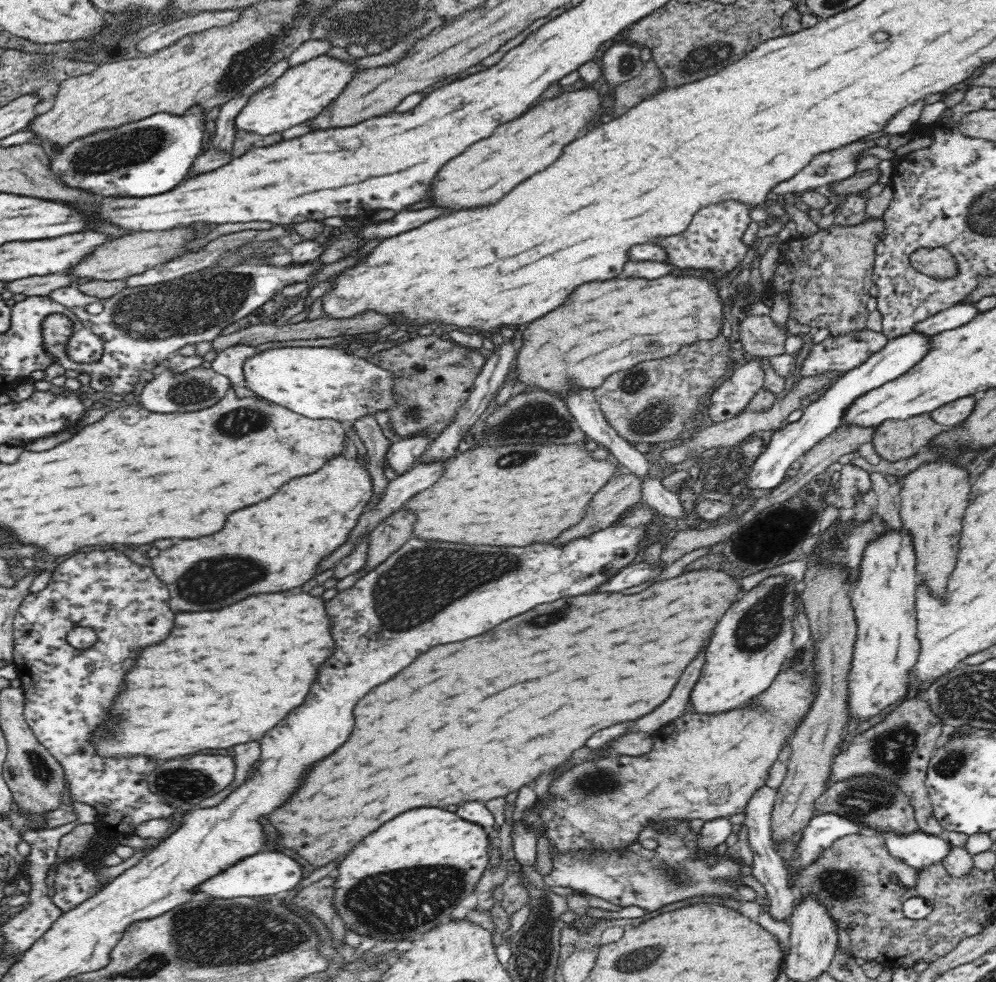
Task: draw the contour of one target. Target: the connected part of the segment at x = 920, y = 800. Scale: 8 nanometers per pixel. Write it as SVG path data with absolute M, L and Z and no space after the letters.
M914 693L891 710L878 724L859 732L852 739L847 750L833 760L828 783L850 780L862 774L888 780L901 788L910 799L919 830L941 836L944 830L933 813L925 780L929 760L933 751L940 745L946 730L947 727L942 724L940 717L930 711L928 701L921 698L920 693Z

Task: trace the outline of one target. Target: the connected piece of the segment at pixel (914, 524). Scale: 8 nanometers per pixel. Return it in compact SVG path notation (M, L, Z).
M940 458L934 463L920 465L913 472L893 480L903 528L914 536L918 560L916 570L924 574L924 582L930 586L934 596L942 596L946 592L948 576L956 566L962 518L970 496L968 478L968 472L960 464L952 464L952 460Z

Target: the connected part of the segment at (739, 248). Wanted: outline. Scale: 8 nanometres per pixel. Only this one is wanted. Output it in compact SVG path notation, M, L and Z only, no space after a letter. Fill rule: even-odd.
M730 200L724 204L712 204L696 212L696 216L692 217L684 232L674 236L654 238L652 243L666 250L664 263L672 264L674 268L708 270L716 274L718 278L722 278L724 274L728 274L736 267L748 250L748 245L742 243L742 235L752 221L749 215L751 210L752 207L737 200Z

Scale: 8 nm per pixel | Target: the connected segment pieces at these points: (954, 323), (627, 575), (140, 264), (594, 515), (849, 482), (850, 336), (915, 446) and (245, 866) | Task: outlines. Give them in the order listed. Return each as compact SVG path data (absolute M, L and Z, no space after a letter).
M958 303L946 310L937 312L930 318L920 320L912 328L912 331L918 331L932 337L939 332L968 324L972 318L978 316L978 313L980 313L980 309L976 309L976 303Z
M646 561L641 563L630 564L627 567L619 570L615 575L612 575L608 582L600 584L596 592L620 592L624 588L632 588L632 586L638 586L646 580L652 580L654 576L660 574L662 568L654 568L650 566Z
M176 227L164 231L138 231L125 234L117 239L110 239L108 242L95 248L95 251L87 254L76 266L68 270L69 274L88 278L88 280L122 280L135 274L142 274L148 269L154 268L166 261L190 253L185 251L184 243L194 240L196 234L189 227Z
M622 471L612 477L610 482L603 486L596 496L592 497L592 502L588 504L588 508L581 518L582 522L564 530L558 536L558 540L554 540L552 544L564 546L570 540L576 540L580 536L590 536L596 530L609 528L610 525L617 522L616 520L619 519L622 512L642 500L642 485L643 480L631 472Z
M844 464L841 469L841 476L831 487L835 488L835 492L828 491L825 493L825 502L827 506L834 506L834 508L852 508L855 505L855 498L863 496L872 489L870 474L854 465Z
M868 328L850 331L843 335L829 335L820 343L813 344L804 362L801 376L818 376L824 372L847 373L864 364L872 354L880 352L890 339L883 332Z
M926 413L907 420L886 420L875 428L871 442L882 459L894 462L916 455L940 432L944 428Z
M260 852L248 856L230 866L228 870L208 878L198 886L198 898L238 899L239 897L280 896L296 888L302 881L302 868L296 860L284 856L282 852Z

